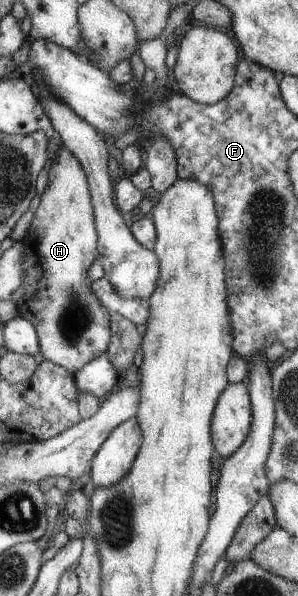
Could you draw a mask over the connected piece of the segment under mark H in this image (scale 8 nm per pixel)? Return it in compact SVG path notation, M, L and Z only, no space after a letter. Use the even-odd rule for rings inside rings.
M58 148L52 166L48 168L48 182L40 194L40 202L33 214L27 234L34 232L34 238L24 246L22 256L21 284L24 292L17 306L20 318L30 322L36 332L38 352L45 360L64 368L67 372L76 373L82 366L107 350L109 342L110 312L96 298L90 284L92 280L87 271L93 261L99 257L96 247L97 234L94 225L94 214L86 178L82 168L64 148Z

